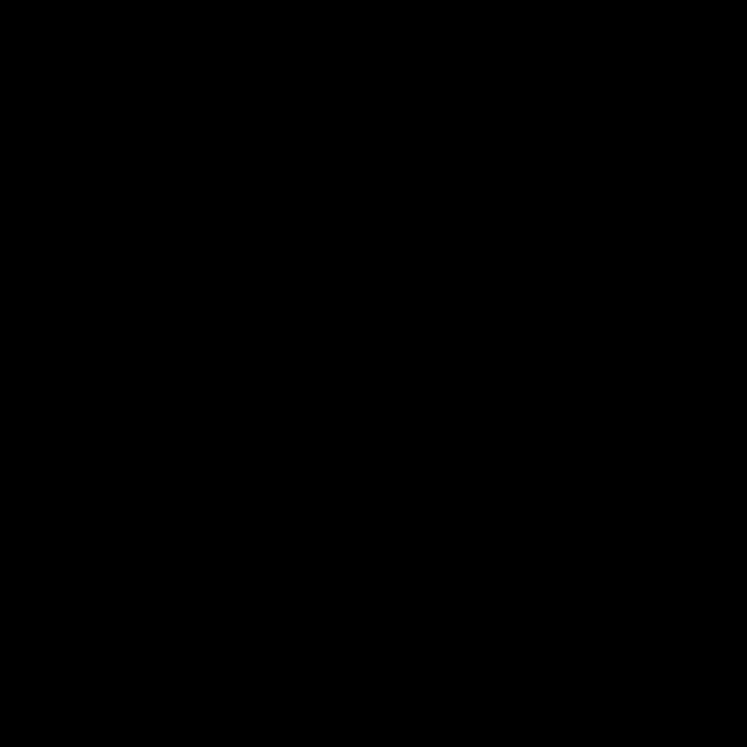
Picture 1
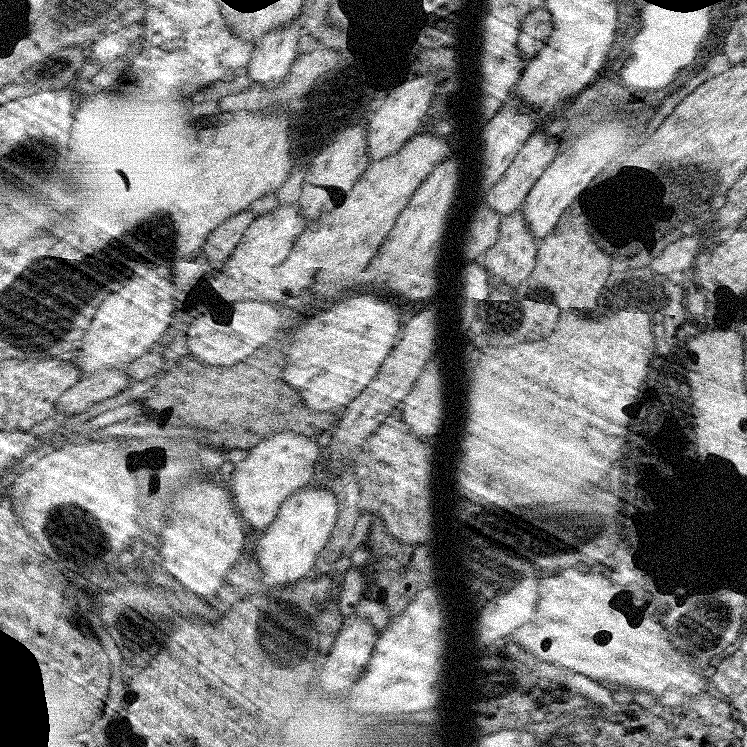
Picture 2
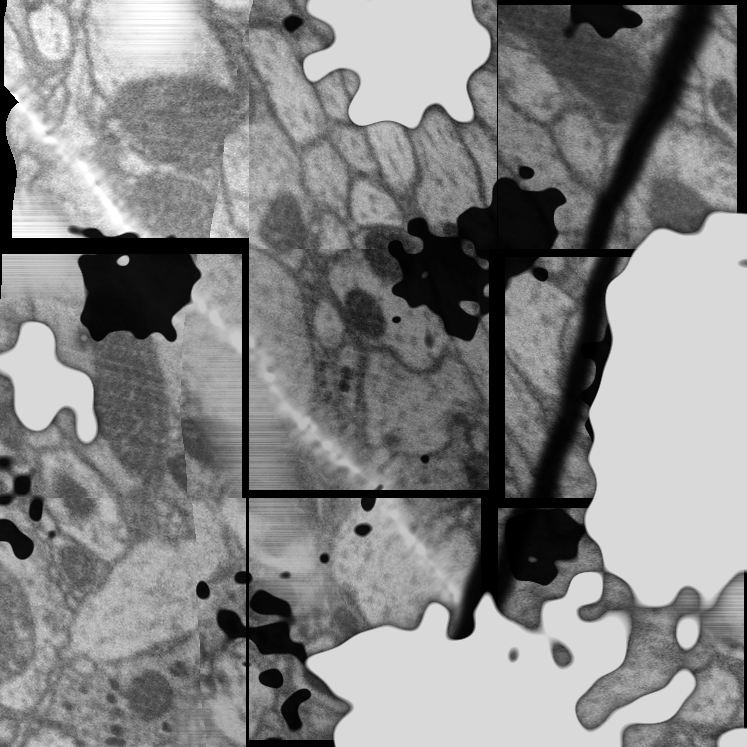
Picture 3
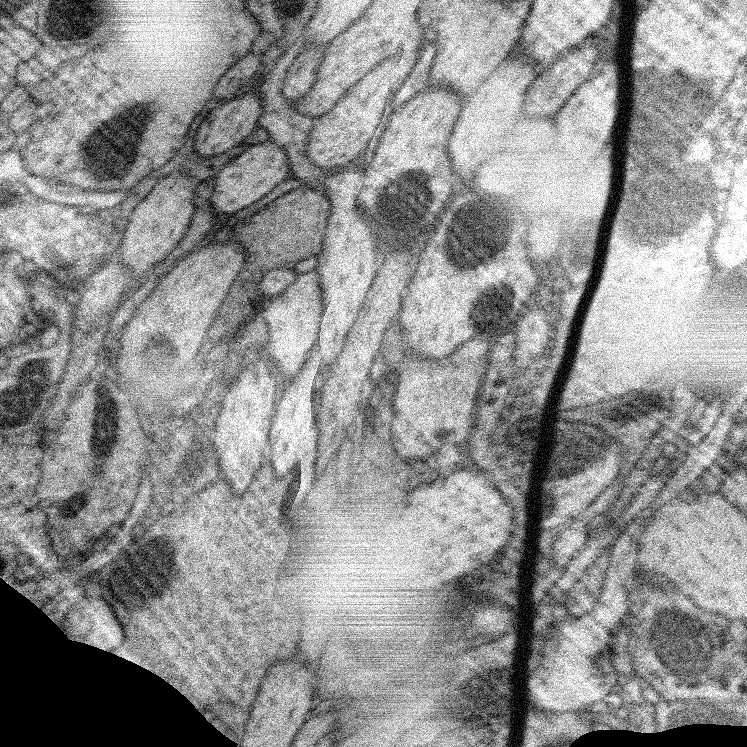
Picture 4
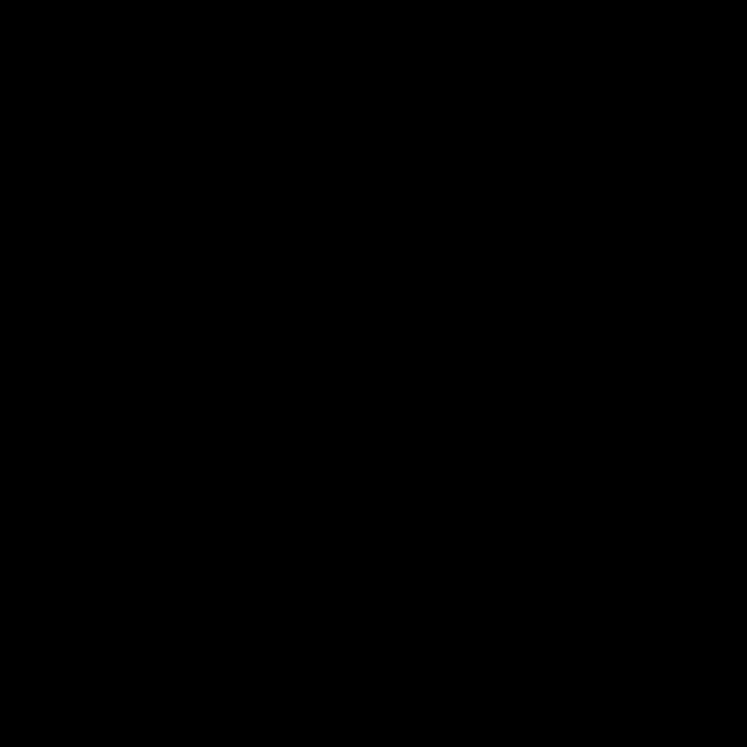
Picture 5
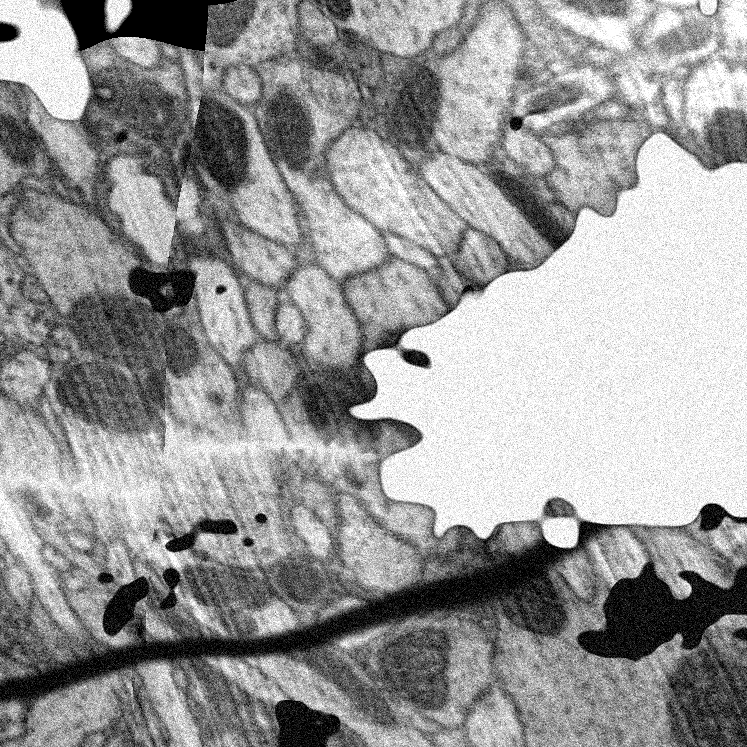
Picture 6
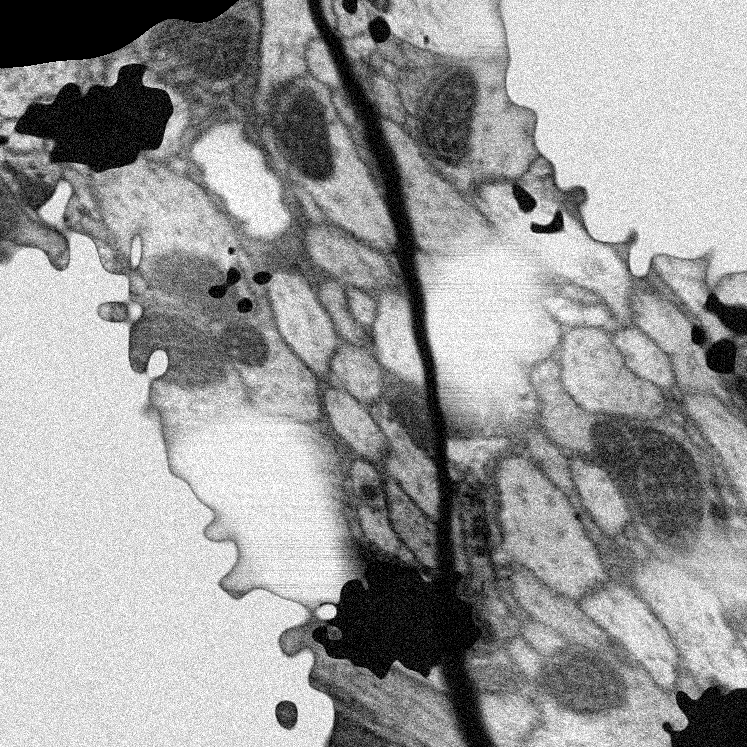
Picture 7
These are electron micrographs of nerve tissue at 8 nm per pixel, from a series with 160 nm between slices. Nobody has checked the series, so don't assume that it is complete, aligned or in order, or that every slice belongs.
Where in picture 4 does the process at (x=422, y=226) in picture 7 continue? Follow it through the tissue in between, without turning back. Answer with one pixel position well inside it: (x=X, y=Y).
(x=386, y=28)

